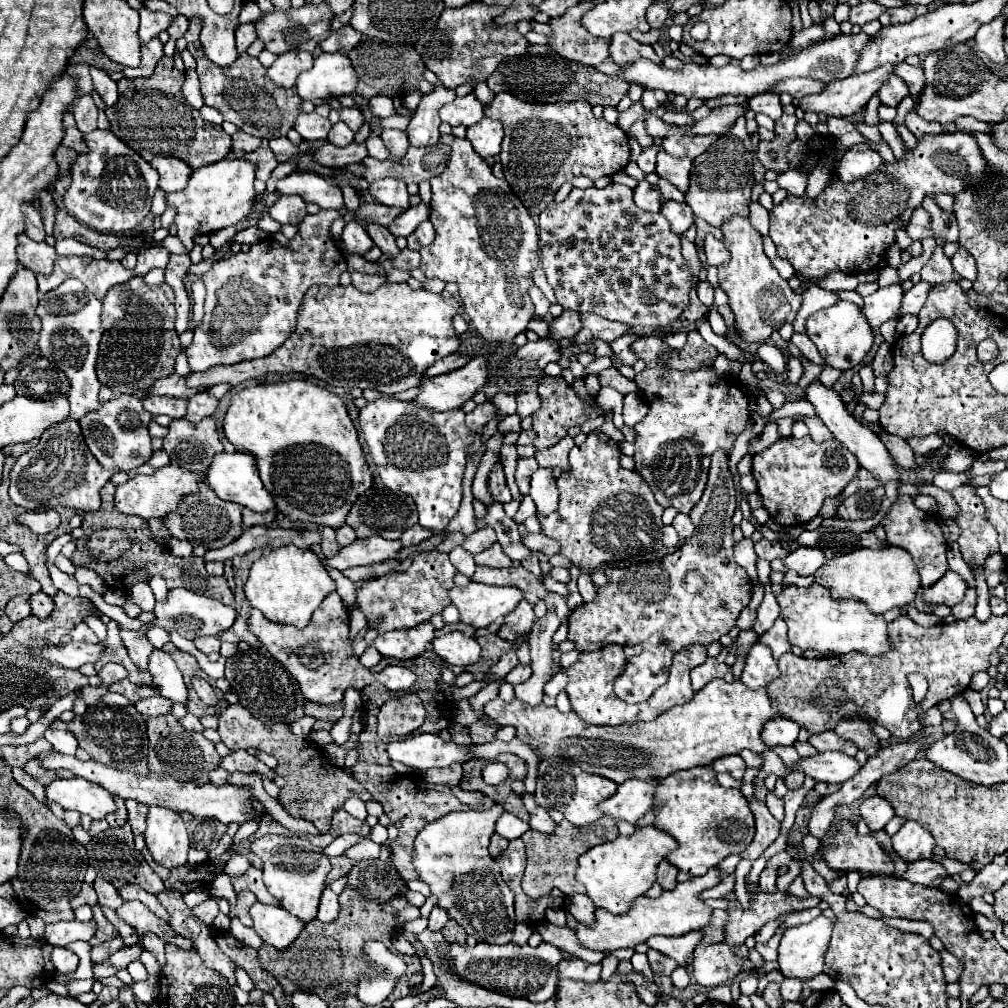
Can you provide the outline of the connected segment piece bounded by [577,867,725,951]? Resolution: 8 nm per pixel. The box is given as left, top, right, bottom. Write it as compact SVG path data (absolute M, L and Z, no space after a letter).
M713 867L705 877L691 877L685 883L677 883L673 891L663 891L657 899L651 897L639 897L635 901L635 907L623 915L611 915L609 911L595 911L597 923L593 927L579 925L577 927L577 939L583 947L595 949L595 951L617 951L623 947L635 947L637 943L645 943L653 935L685 935L695 929L707 927L711 921L713 909L705 905L705 901L699 897L705 889L711 889L719 885L725 879L725 873L719 867Z

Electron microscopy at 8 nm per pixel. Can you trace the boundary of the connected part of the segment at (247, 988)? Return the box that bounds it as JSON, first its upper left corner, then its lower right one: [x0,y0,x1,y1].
[236,965,255,992]

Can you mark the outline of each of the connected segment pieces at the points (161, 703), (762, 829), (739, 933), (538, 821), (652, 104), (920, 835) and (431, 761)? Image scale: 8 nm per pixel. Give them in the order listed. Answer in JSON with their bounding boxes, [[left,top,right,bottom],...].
[[135,695,171,717],[741,801,779,861],[725,889,801,945],[523,793,557,835],[641,89,667,111],[893,821,935,861],[387,733,471,771]]

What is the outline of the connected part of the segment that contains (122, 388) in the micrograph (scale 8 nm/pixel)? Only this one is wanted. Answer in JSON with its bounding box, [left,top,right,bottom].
[97,277,181,393]

